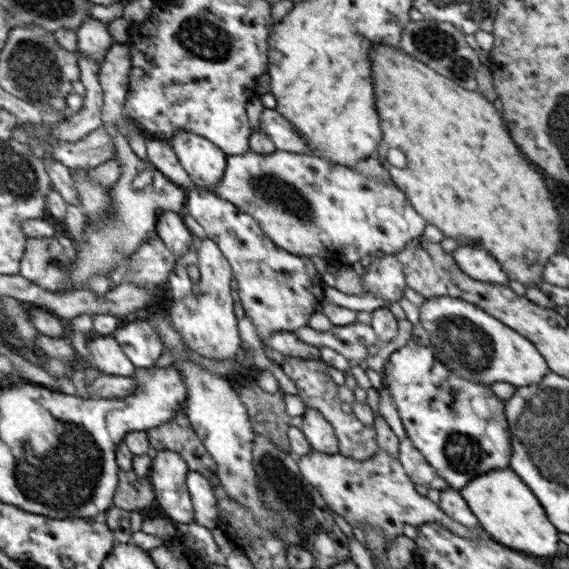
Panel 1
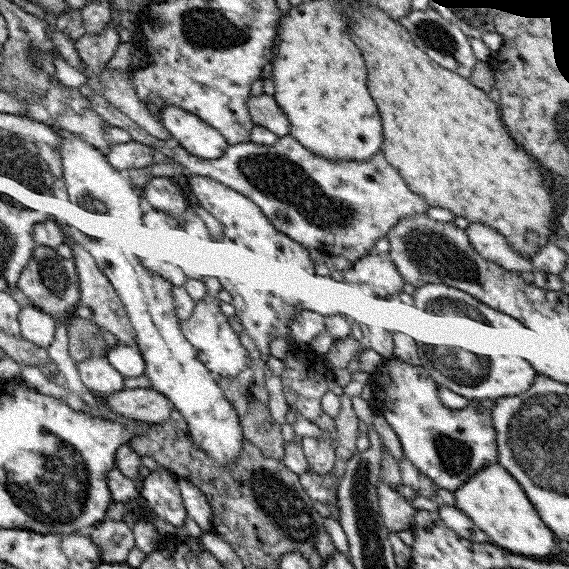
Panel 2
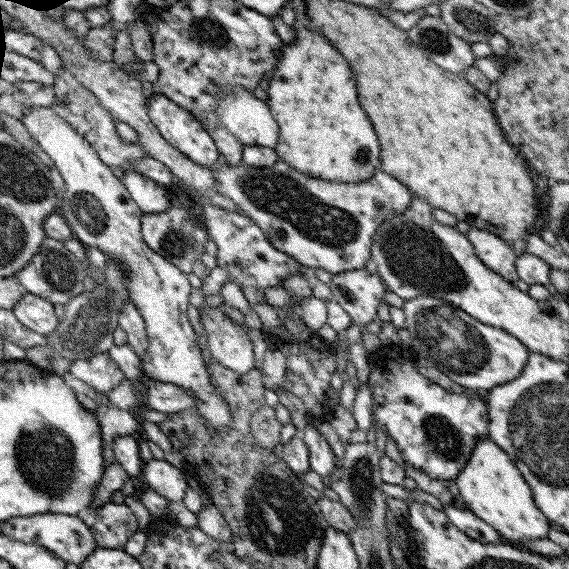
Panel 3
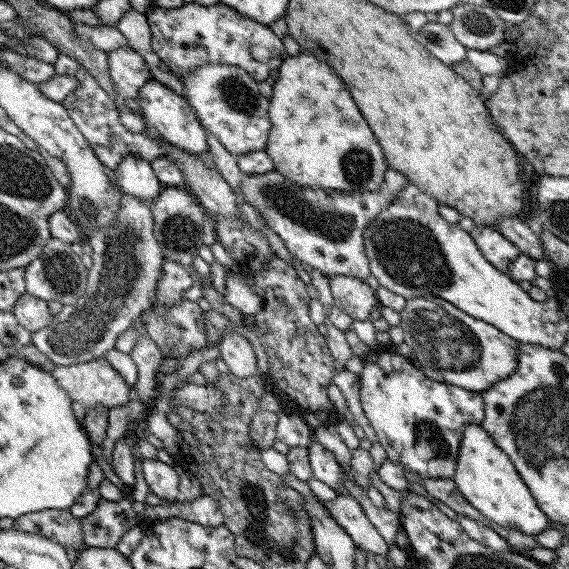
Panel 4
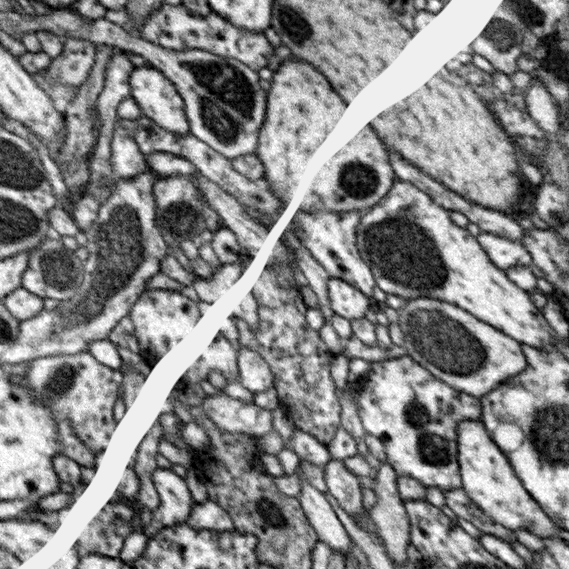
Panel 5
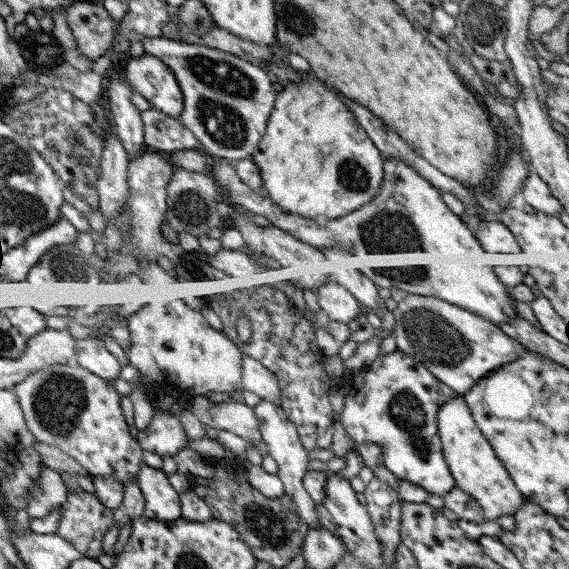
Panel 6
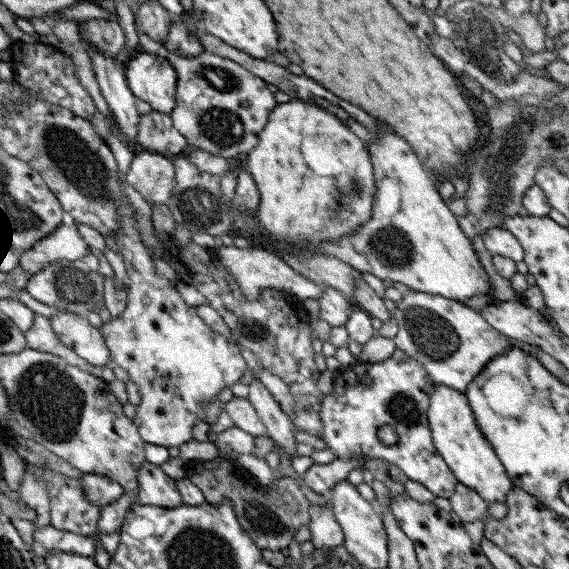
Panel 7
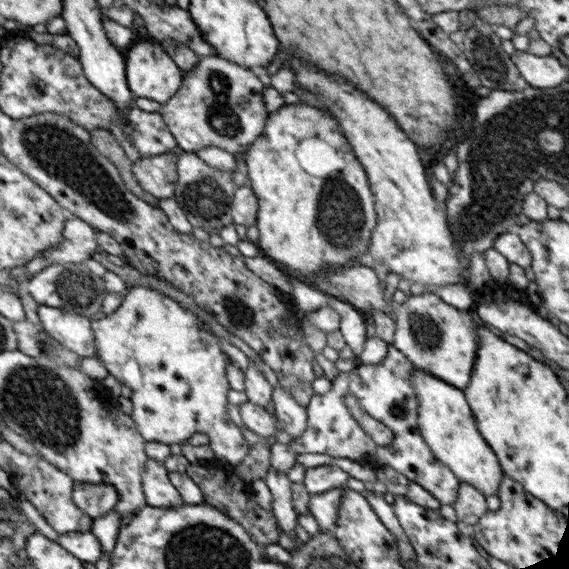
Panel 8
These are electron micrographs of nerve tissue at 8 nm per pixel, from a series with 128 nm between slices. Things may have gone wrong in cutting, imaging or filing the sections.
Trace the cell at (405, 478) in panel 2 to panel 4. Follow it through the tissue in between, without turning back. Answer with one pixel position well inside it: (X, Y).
(444, 490)

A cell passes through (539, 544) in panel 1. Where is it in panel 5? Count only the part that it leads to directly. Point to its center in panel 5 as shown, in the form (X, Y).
(489, 478)

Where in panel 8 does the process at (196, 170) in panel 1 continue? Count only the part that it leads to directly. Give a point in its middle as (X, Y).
(151, 73)

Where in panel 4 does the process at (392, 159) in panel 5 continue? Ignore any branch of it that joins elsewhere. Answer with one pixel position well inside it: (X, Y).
(517, 231)

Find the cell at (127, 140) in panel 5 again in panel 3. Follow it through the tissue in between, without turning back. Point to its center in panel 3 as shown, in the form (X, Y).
(151, 197)

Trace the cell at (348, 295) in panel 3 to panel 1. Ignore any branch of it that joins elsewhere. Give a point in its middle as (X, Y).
(384, 279)

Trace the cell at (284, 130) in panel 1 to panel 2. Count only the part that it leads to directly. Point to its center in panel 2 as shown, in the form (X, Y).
(263, 109)

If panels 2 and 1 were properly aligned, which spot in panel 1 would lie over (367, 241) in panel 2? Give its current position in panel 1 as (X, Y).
(364, 251)

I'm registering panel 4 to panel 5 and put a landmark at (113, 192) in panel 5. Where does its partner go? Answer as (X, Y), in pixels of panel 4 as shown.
(119, 197)

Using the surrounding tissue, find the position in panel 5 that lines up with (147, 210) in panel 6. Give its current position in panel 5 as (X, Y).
(141, 212)

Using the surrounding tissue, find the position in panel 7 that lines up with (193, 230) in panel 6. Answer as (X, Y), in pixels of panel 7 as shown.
(193, 235)

